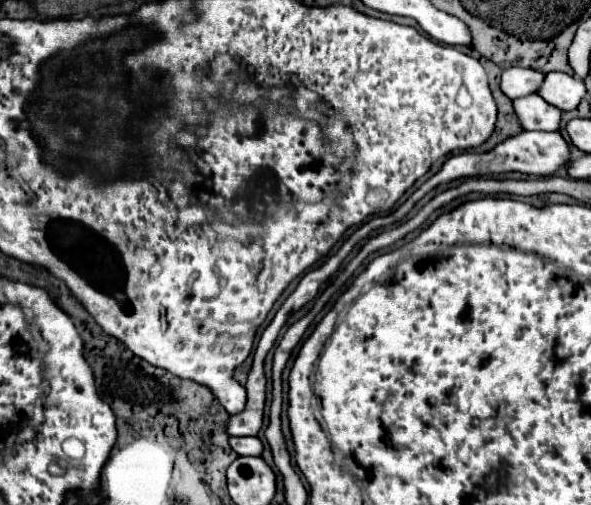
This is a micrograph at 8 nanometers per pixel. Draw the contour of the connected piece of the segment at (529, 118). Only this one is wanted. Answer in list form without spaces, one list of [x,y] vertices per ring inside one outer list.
[[[528,94],[512,100],[514,114],[522,130],[558,130],[560,128],[560,110],[544,102],[538,94]]]

